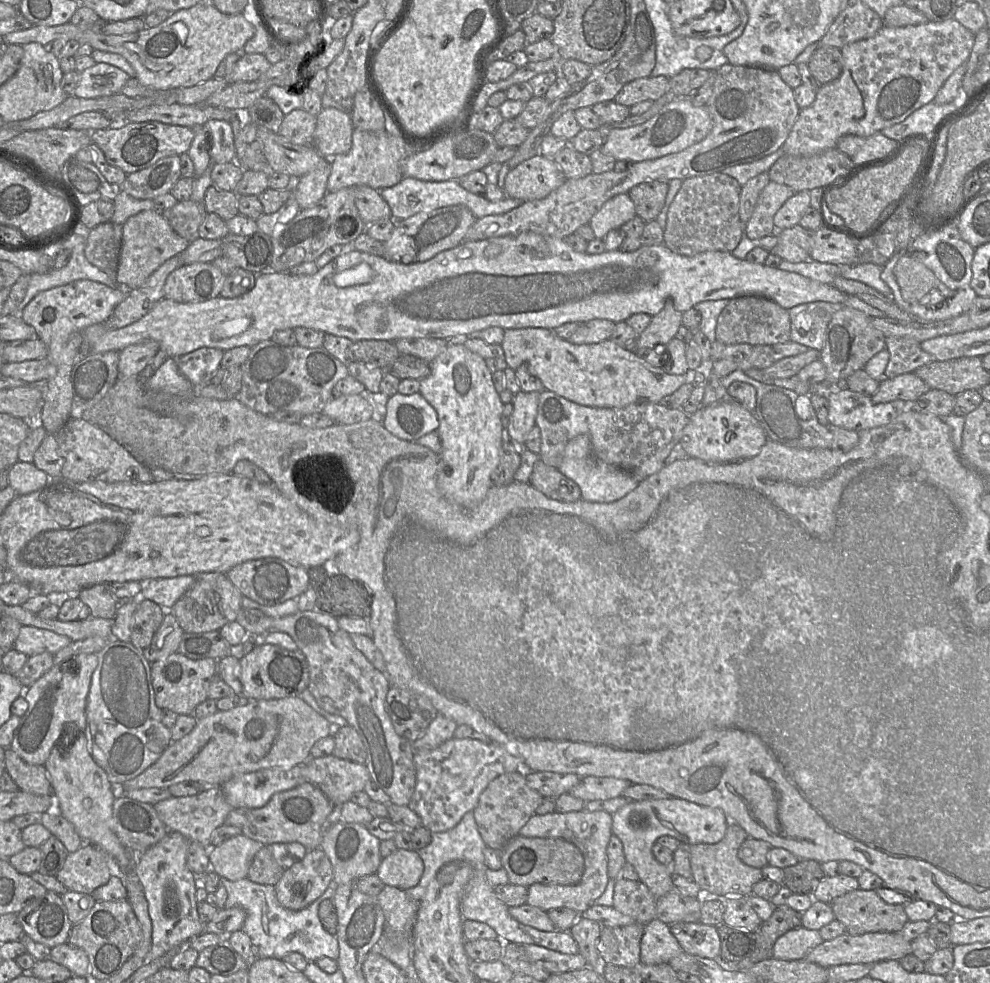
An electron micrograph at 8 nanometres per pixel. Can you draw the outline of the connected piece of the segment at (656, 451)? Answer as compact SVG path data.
M545 389L540 393L536 416L536 425L541 432L539 457L547 465L557 468L567 443L585 434L590 438L597 460L627 471L641 482L664 467L688 421L689 415L681 408L669 409L660 403L641 402L623 408L596 408L577 404Z

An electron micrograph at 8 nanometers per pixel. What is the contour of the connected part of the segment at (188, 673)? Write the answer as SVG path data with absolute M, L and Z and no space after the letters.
M179 652L151 663L152 685L155 703L162 710L170 710L177 715L193 715L195 708L208 699L208 689L217 675L218 661L212 658L190 659Z

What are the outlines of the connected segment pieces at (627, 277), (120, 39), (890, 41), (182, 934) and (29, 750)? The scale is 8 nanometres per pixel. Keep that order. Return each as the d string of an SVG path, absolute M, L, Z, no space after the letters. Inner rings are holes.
M523 232L517 236L493 237L477 241L463 241L458 246L442 251L436 256L425 262L416 262L404 264L388 260L384 256L375 256L366 252L350 250L341 254L327 265L321 268L314 275L293 275L289 272L263 273L257 276L256 284L253 289L236 298L216 297L198 303L179 303L167 298L157 302L153 308L139 320L119 329L109 329L105 324L94 324L88 326L82 331L84 342L84 355L104 353L108 351L120 352L124 348L140 344L147 341L155 341L160 349L168 353L170 358L179 358L185 354L193 352L199 348L217 348L223 351L239 346L255 346L258 343L271 339L275 332L283 329L295 329L297 327L306 327L322 331L325 334L333 334L345 337L353 342L359 340L388 340L394 342L403 338L437 338L447 340L465 340L467 335L483 330L489 327L500 327L502 329L520 329L520 328L546 328L554 330L569 322L579 324L586 323L594 319L607 319L614 323L626 321L630 316L638 313L645 313L650 316L658 314L664 307L668 299L672 300L674 308L683 313L691 309L695 304L708 300L733 299L742 296L760 296L776 302L782 308L789 310L800 304L825 301L830 303L844 302L847 294L837 289L833 284L824 284L816 280L804 277L798 273L784 271L779 268L768 267L765 264L756 264L746 259L736 258L731 252L726 251L706 251L694 256L684 256L672 252L664 243L652 246L641 245L637 250L625 252L621 249L605 251L601 254L588 254L574 251L565 239L551 237L549 235L540 235L534 232ZM489 244L498 244L502 247L501 253L493 258L487 258L484 250Z
M204 1L191 8L172 13L164 22L152 28L123 35L105 35L99 29L88 29L75 40L80 45L90 44L93 49L123 56L135 69L136 78L141 84L158 91L167 91L191 87L213 78L225 56L242 50L246 42L255 34L255 30L255 26L242 13L224 14L211 2Z
M949 19L901 27L883 25L872 37L844 45L840 75L820 85L814 102L800 109L782 146L783 154L812 156L836 147L842 135L866 137L901 122L934 99L951 73L966 63L974 40L973 32Z
M178 832L168 834L145 852L134 856L134 872L143 887L152 922L152 946L145 963L173 953L204 932L197 911L198 877L187 866L190 841Z
M96 653L79 654L72 659L79 664L77 672L63 672L61 665L53 665L30 687L22 688L22 696L28 702L28 709L20 718L9 748L29 764L44 765L54 746L59 744L64 746L74 738L69 744L71 747L79 732L84 732L86 728L87 696L93 673L98 665L98 655ZM68 734L72 734L70 738L61 740Z

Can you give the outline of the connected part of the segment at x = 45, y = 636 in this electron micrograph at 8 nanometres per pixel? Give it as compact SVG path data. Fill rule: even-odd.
M22 625L13 648L29 657L43 652L56 654L71 642L67 636L53 631Z

